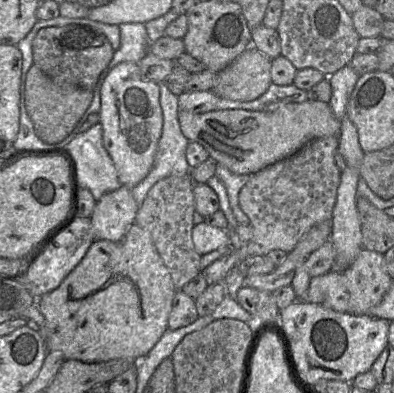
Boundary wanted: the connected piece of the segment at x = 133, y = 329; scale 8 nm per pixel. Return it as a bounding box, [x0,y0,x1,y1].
[38,224,176,363]

